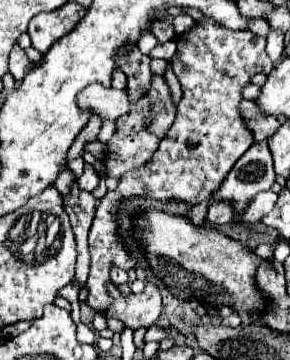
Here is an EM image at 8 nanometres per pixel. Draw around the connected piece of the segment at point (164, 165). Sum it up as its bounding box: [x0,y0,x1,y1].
[88,17,274,311]

